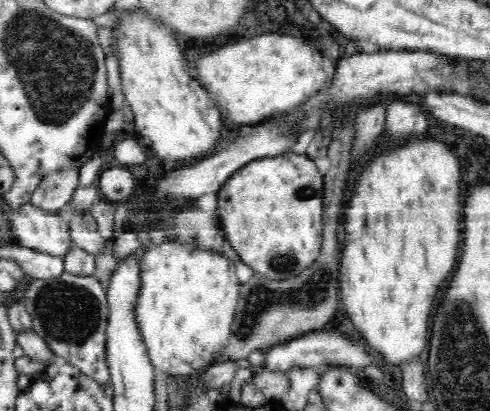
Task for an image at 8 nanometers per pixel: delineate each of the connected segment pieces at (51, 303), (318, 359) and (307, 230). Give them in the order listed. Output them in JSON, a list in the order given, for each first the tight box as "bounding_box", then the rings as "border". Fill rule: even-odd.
[{"bounding_box":[23,270,109,386],"border":[[[64,270],[60,276],[29,280],[23,303],[32,318],[30,330],[44,339],[52,356],[60,362],[76,367],[101,386],[109,382],[104,348],[108,307],[105,287],[99,277]]]},{"bounding_box":[261,332,370,376],"border":[[[322,332],[322,334],[306,333],[264,350],[264,362],[261,366],[264,367],[264,371],[268,371],[268,374],[282,374],[288,376],[288,374],[294,370],[306,371],[309,368],[314,369],[315,367],[325,366],[325,362],[330,362],[330,364],[352,364],[353,369],[354,366],[360,366],[361,371],[362,366],[368,366],[368,364],[370,364],[370,356],[368,356],[360,346],[348,342],[348,340],[342,338],[340,334],[328,334],[328,332]]]},{"bounding_box":[216,151,324,281],"border":[[[288,151],[280,156],[249,162],[219,192],[216,213],[221,217],[225,238],[242,262],[250,266],[255,274],[267,281],[287,281],[300,276],[316,263],[323,243],[324,179],[314,158]]]}]

